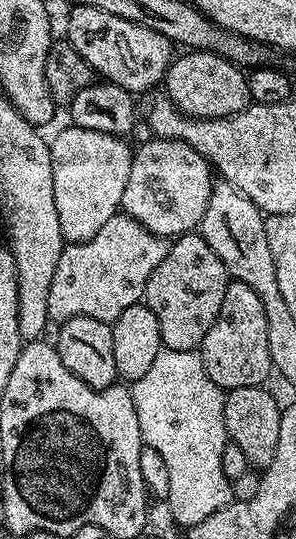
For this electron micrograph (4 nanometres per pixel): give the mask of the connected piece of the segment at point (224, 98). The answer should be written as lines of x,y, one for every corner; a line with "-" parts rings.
185,51
174,56
163,82
164,96
170,97
175,107
188,117
226,117
243,111
250,105
247,76
232,61
218,53

